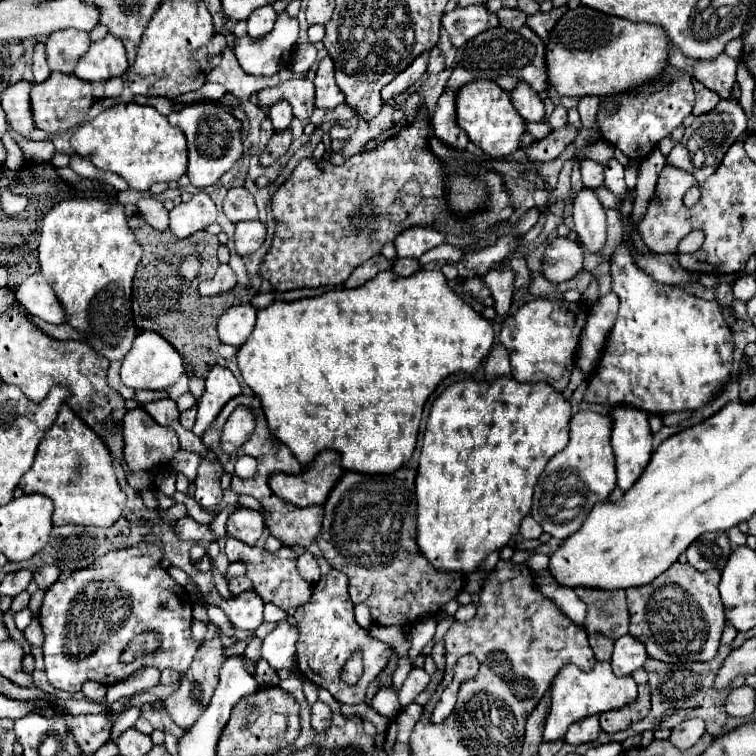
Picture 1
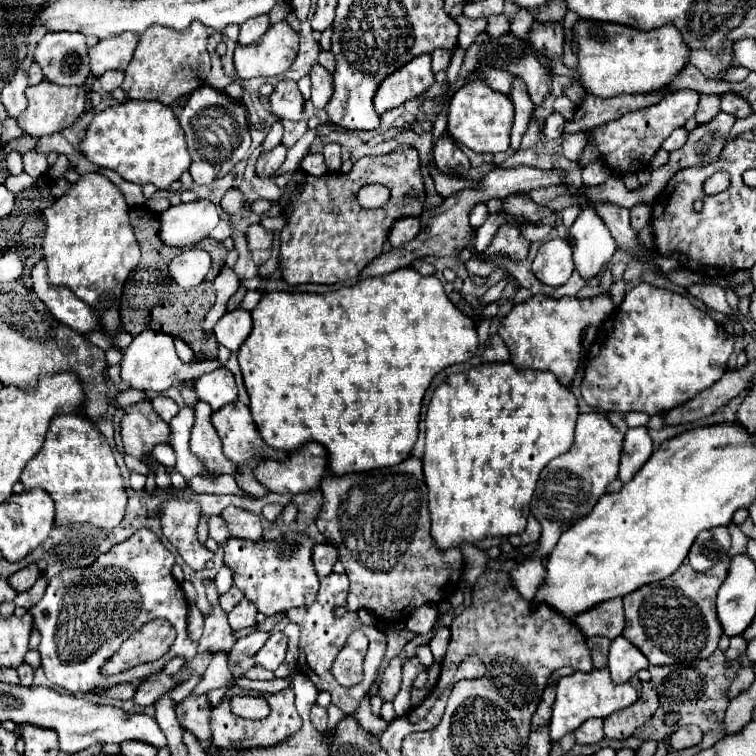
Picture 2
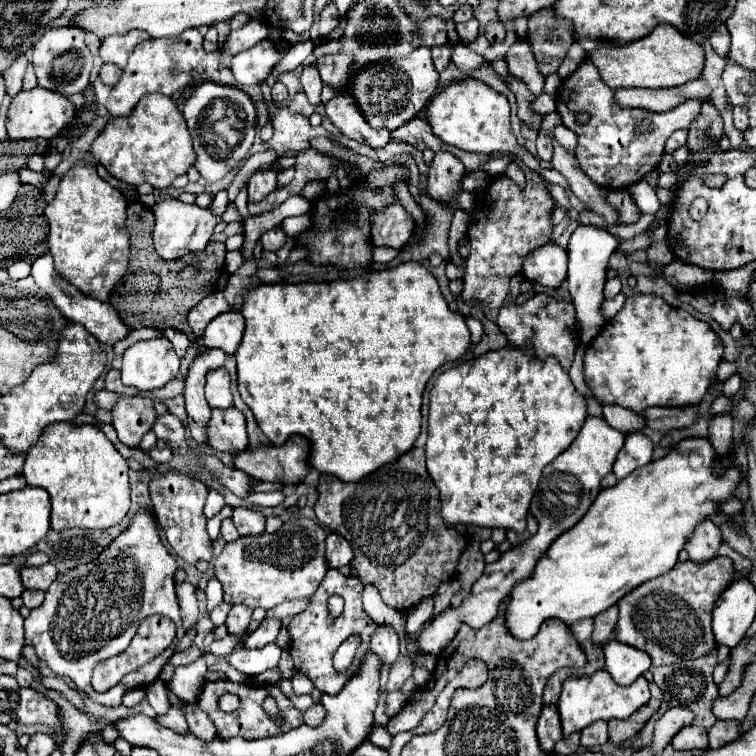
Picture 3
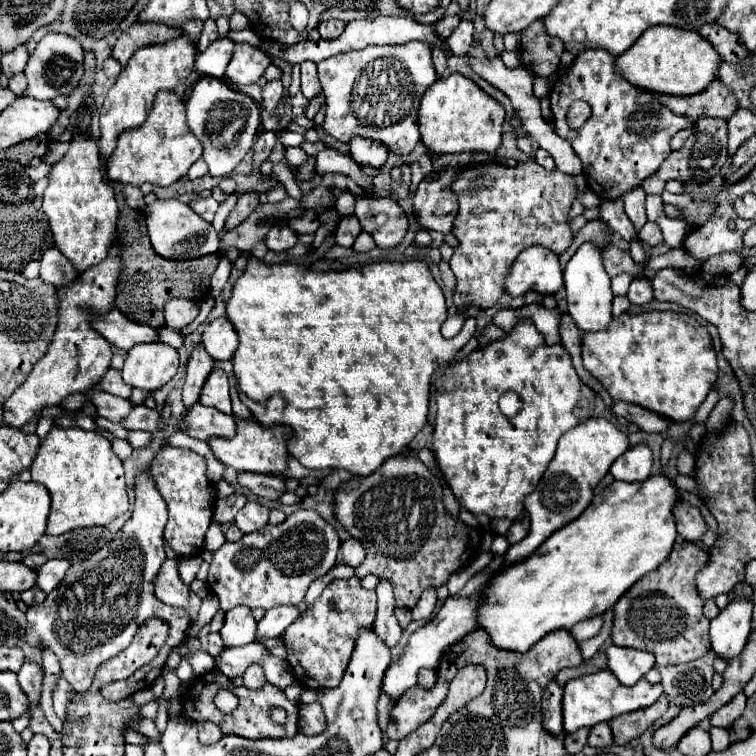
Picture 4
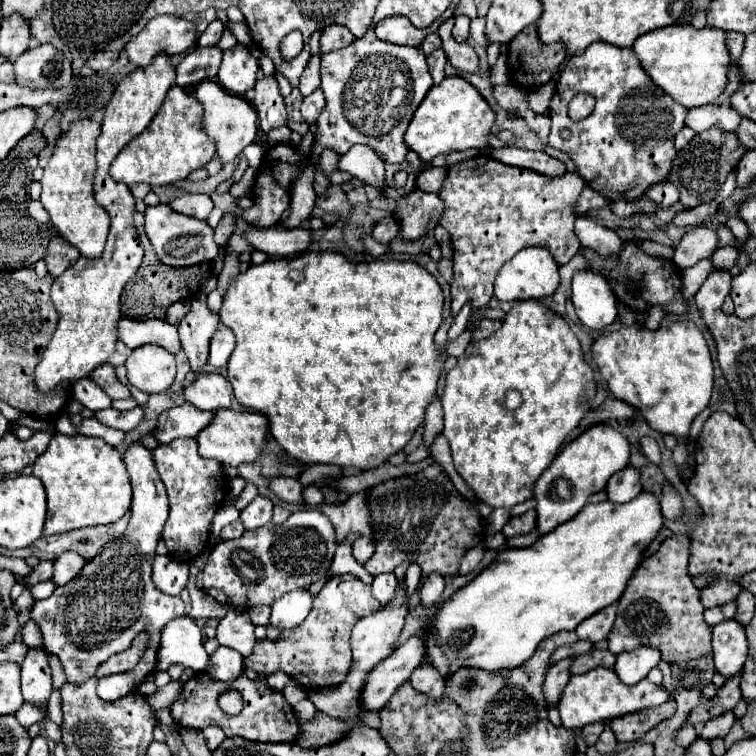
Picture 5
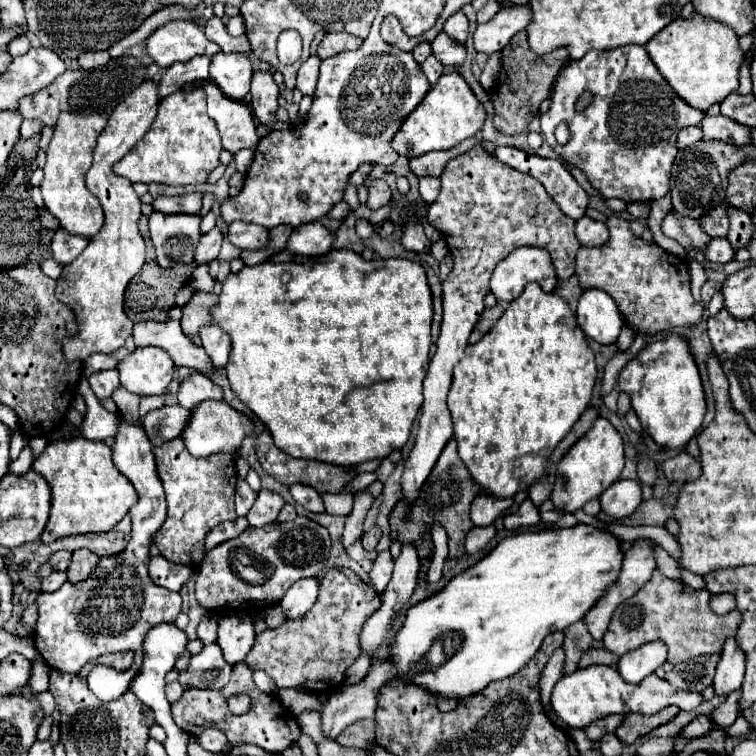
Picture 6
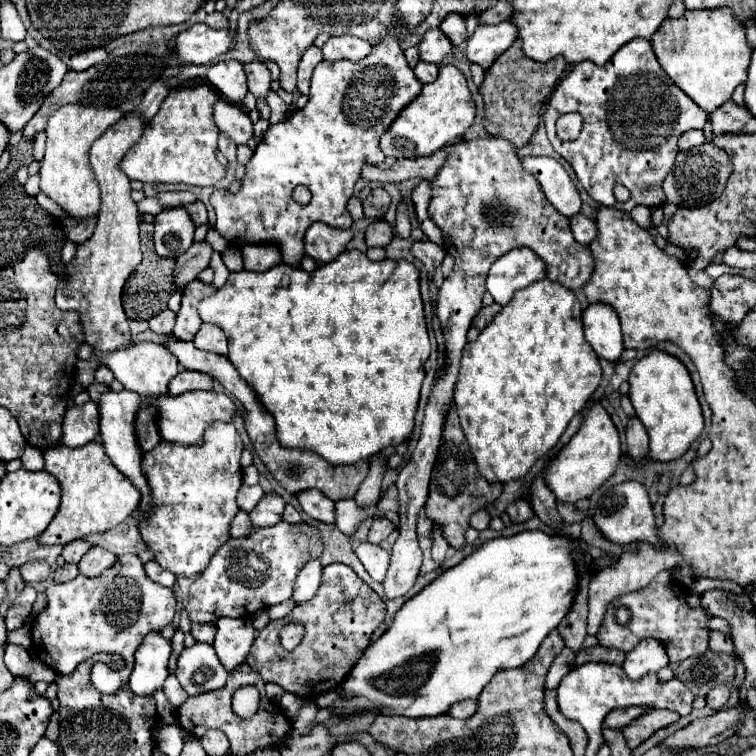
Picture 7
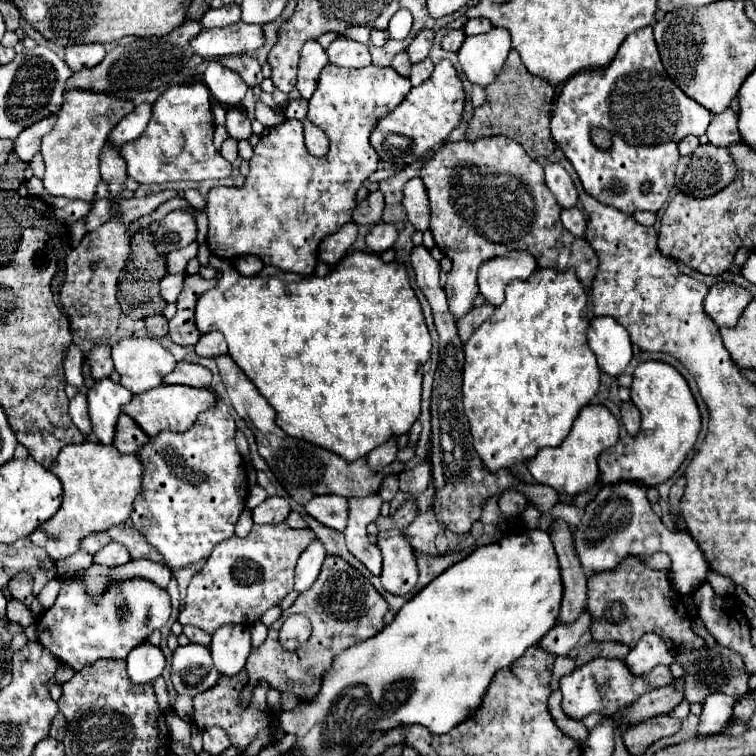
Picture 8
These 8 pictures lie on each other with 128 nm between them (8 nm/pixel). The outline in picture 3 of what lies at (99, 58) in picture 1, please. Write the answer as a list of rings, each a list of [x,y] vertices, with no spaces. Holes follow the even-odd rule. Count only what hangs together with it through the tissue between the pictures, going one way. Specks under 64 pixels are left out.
[[[130,30],[128,34],[114,34],[112,38],[104,38],[100,46],[100,58],[124,68],[130,52],[144,40],[148,40],[148,34],[142,30]]]

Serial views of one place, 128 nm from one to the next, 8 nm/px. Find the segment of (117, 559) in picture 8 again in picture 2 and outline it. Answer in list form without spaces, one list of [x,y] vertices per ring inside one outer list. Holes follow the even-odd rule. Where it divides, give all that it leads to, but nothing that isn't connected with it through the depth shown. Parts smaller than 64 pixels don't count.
[[[30,564],[30,566],[18,570],[16,574],[12,574],[12,576],[8,578],[8,582],[10,582],[10,586],[12,586],[16,592],[26,592],[28,588],[34,586],[34,582],[36,582],[40,576],[42,576],[42,572],[38,570],[38,566],[36,566],[36,564]]]

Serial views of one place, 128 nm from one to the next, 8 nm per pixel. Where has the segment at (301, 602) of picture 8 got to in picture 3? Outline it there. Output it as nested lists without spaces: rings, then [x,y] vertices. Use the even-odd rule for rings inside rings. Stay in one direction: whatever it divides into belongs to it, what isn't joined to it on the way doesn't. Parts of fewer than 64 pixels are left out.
[[[330,568],[328,574],[324,576],[322,584],[318,586],[316,594],[312,596],[310,606],[302,614],[296,614],[286,628],[288,628],[288,634],[290,634],[290,656],[294,660],[294,668],[298,672],[302,672],[304,676],[308,676],[320,692],[326,692],[326,694],[334,696],[334,694],[338,694],[342,690],[342,686],[348,682],[348,678],[352,678],[352,674],[358,670],[364,654],[370,650],[370,636],[376,630],[376,622],[364,612],[364,606],[362,606],[362,584],[360,584],[360,580],[352,578],[352,576],[344,576],[338,570]],[[334,594],[342,596],[344,602],[346,602],[344,612],[338,618],[332,618],[326,612],[326,600],[330,596],[334,596]],[[352,634],[360,636],[358,652],[356,652],[352,664],[348,666],[348,670],[336,672],[334,666],[332,666],[332,656],[334,656],[336,648],[346,638],[350,638]]]

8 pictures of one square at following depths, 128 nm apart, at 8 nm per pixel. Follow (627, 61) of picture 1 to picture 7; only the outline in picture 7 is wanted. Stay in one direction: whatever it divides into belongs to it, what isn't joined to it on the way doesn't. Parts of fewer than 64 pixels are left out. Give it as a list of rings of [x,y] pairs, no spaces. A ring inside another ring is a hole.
[[[686,10],[682,18],[666,18],[652,36],[656,58],[674,84],[684,90],[704,112],[714,112],[726,100],[738,84],[746,82],[752,48],[746,42],[746,30],[742,22],[732,18],[732,10]]]

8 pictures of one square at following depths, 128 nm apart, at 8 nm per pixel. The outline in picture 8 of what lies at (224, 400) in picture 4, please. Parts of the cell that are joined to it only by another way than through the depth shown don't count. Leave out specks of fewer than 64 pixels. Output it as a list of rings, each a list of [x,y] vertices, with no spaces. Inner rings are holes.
[[[178,362],[172,374],[164,376],[164,384],[184,384],[194,388],[210,386],[210,380],[212,380],[212,372],[208,368],[190,362]]]

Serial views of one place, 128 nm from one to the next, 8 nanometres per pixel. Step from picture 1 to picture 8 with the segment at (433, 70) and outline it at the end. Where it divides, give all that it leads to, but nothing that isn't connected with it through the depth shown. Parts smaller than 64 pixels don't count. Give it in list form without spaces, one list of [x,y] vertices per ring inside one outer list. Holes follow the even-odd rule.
[[[426,58],[426,60],[418,62],[418,64],[412,64],[412,72],[410,72],[410,76],[408,76],[410,84],[412,84],[412,86],[420,86],[424,80],[430,78],[432,70],[434,70],[434,64],[432,64],[430,58]]]

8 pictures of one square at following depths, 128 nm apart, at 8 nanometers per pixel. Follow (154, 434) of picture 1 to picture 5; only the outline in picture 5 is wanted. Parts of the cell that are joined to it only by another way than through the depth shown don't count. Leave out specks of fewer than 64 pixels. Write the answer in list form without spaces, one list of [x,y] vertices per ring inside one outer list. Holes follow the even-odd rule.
[[[82,378],[80,382],[74,384],[74,398],[94,412],[112,406],[112,400],[108,398],[108,394],[100,386],[96,386],[90,378]]]

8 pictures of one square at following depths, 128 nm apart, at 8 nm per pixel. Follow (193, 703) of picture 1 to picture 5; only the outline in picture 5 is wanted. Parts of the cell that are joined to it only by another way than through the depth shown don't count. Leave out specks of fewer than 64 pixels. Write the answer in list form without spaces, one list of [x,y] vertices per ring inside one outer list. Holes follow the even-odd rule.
[[[208,726],[208,728],[204,728],[202,730],[202,734],[204,734],[204,738],[206,738],[206,744],[208,744],[208,748],[210,750],[216,750],[222,742],[224,742],[224,732],[218,728],[218,726]]]

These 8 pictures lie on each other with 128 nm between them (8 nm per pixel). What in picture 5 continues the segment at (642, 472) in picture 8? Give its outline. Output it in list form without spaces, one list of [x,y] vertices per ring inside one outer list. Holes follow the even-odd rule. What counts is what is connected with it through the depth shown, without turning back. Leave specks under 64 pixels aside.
[[[646,314],[636,316],[638,322],[634,326],[622,326],[618,332],[608,332],[594,340],[592,358],[618,400],[640,410],[652,430],[678,438],[674,462],[678,468],[684,468],[688,464],[684,442],[690,424],[708,406],[712,394],[714,366],[710,352],[702,332],[692,322],[674,322],[668,328],[650,332],[642,324]]]

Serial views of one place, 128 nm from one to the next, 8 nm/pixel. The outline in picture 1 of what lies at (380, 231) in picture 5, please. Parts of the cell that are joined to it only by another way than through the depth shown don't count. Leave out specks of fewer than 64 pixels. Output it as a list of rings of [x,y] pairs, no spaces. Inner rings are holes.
[[[412,226],[402,230],[394,240],[398,258],[420,258],[424,252],[440,244],[444,244],[444,238],[430,226]]]

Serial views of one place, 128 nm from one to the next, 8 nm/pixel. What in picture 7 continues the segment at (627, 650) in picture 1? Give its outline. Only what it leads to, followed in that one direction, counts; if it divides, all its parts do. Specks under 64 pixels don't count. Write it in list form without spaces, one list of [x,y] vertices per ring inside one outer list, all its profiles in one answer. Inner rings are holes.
[[[646,638],[640,642],[634,650],[626,654],[626,660],[622,664],[624,672],[630,680],[640,680],[648,672],[658,672],[660,668],[668,666],[668,654],[660,642],[654,638]]]

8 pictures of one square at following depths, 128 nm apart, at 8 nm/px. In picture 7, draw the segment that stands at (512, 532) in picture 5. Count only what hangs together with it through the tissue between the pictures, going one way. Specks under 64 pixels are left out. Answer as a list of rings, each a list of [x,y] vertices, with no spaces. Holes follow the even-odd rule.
[[[518,498],[512,504],[508,504],[506,506],[506,514],[512,518],[512,522],[526,522],[528,518],[534,516],[530,504],[524,498]]]

